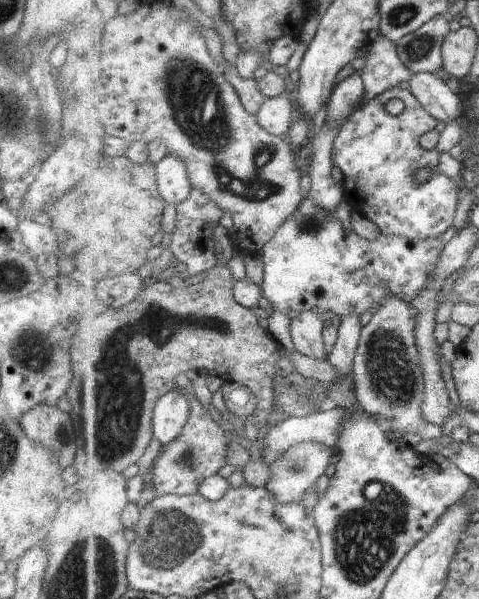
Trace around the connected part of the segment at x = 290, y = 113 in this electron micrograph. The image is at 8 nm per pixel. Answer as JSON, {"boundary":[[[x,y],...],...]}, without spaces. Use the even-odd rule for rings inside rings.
{"boundary":[[[287,95],[267,98],[257,114],[258,122],[268,133],[287,138],[296,111],[296,105],[290,102]]]}

